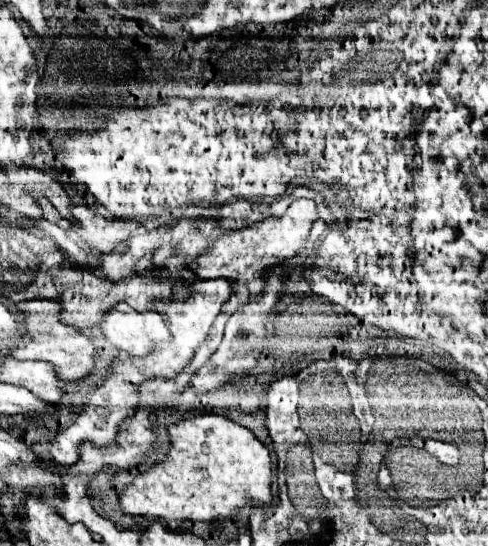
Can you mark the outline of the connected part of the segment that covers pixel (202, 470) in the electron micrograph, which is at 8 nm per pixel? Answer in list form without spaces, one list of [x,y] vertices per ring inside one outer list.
[[[205,414],[205,416],[199,416],[199,418],[189,418],[189,420],[181,420],[177,424],[171,424],[167,426],[167,430],[171,432],[171,438],[173,438],[173,448],[171,452],[155,466],[151,468],[149,472],[137,476],[133,480],[131,486],[127,486],[123,492],[121,492],[121,510],[129,516],[149,516],[149,518],[157,518],[157,520],[163,520],[169,528],[177,530],[183,522],[223,522],[227,516],[233,518],[233,514],[237,510],[243,510],[247,506],[271,506],[273,504],[273,492],[271,492],[271,458],[269,458],[269,448],[267,444],[263,444],[249,428],[241,426],[241,424],[235,424],[233,420],[225,418],[225,416],[217,416],[217,414]]]

